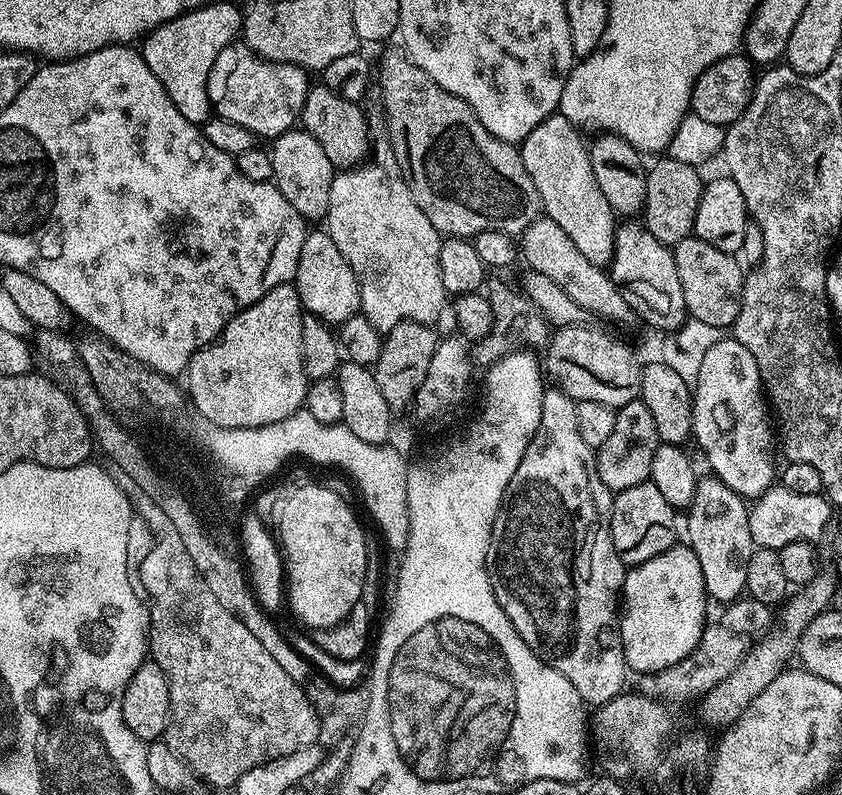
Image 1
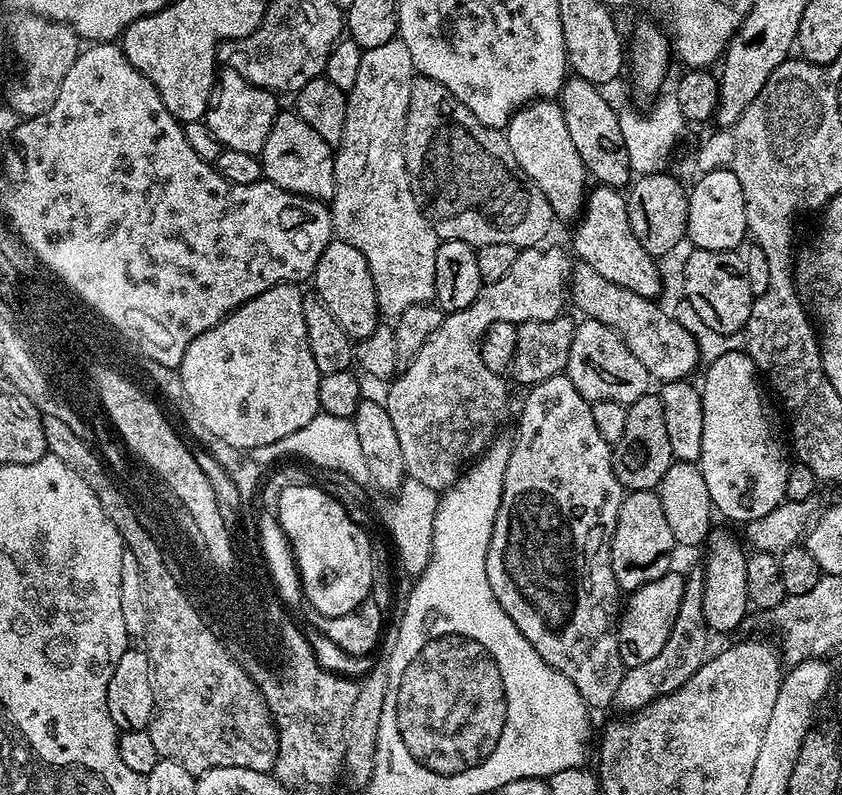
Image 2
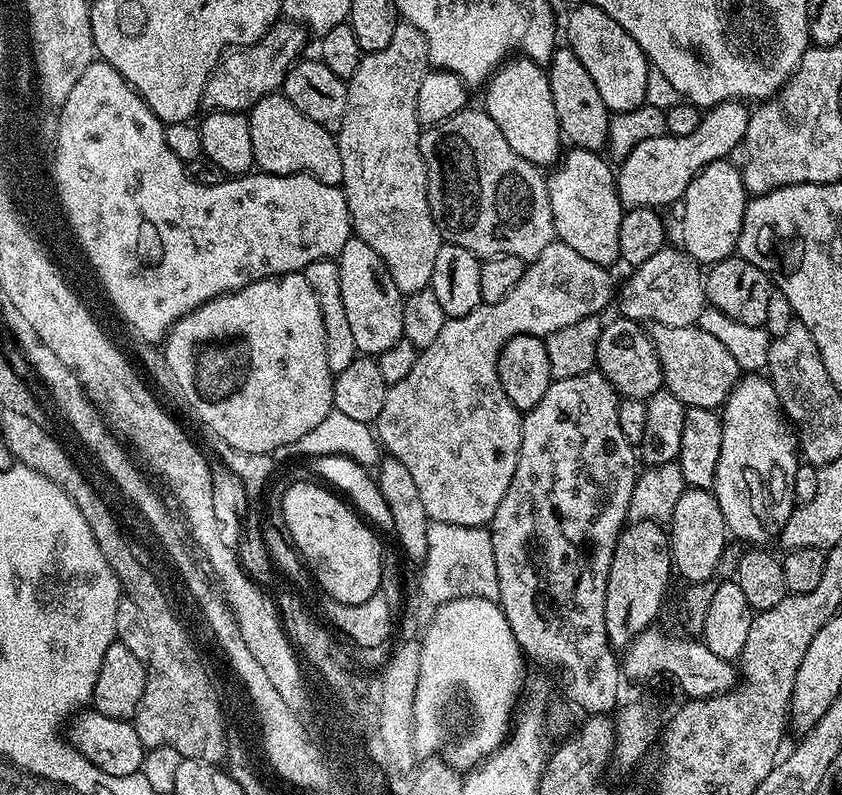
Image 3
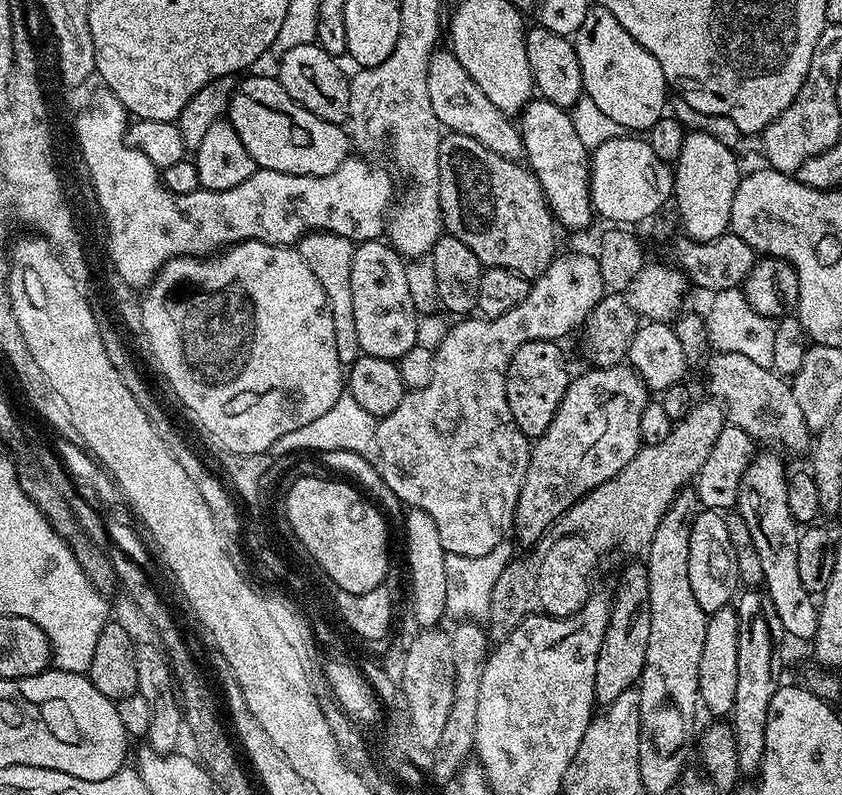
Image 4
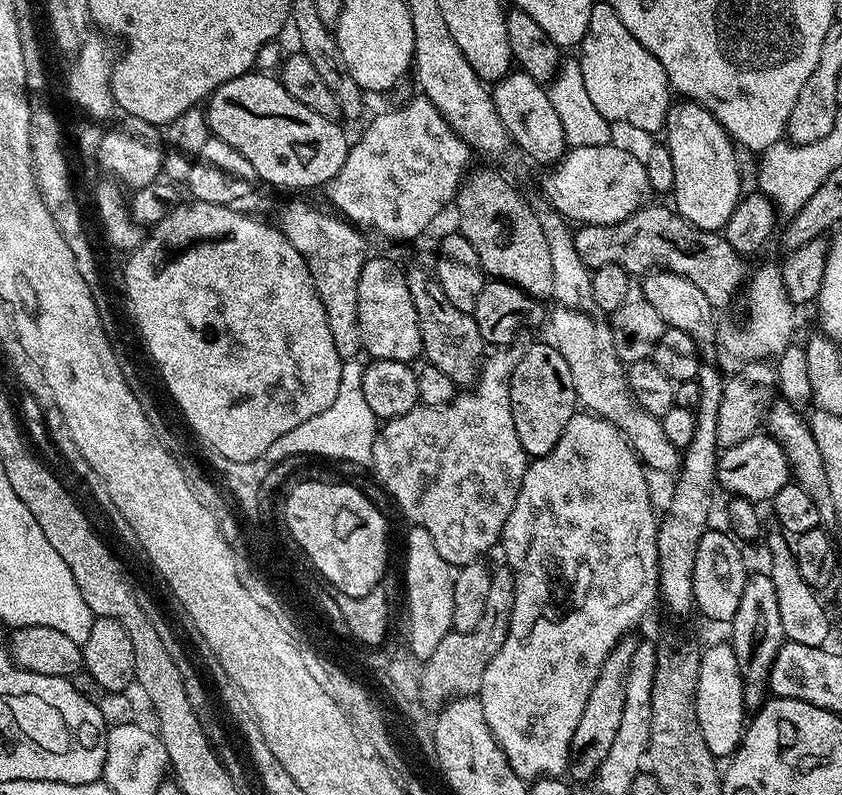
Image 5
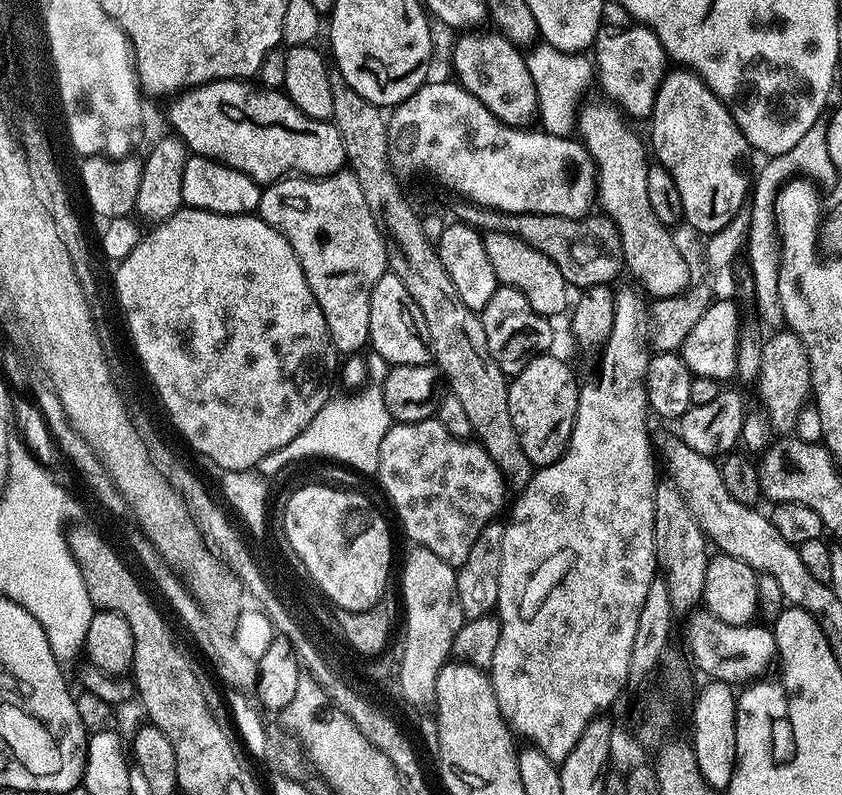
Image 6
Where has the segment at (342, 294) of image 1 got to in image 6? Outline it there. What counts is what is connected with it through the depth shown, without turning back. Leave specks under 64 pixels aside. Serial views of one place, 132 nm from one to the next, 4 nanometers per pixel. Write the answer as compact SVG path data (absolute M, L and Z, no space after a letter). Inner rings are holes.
M390 270L384 272L378 282L374 282L374 290L370 294L368 343L371 351L376 351L388 366L426 364L432 360L426 334L426 318L422 318L422 310L414 306L414 298L410 298L406 286L402 286L402 282Z

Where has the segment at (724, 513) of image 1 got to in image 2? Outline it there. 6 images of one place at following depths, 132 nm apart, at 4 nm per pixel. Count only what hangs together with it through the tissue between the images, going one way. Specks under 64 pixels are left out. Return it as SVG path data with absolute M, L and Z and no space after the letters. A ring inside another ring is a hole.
M720 526L713 527L706 541L708 561L702 565L704 589L702 590L702 610L709 629L716 632L732 632L750 612L748 591L746 590L746 548L732 532Z

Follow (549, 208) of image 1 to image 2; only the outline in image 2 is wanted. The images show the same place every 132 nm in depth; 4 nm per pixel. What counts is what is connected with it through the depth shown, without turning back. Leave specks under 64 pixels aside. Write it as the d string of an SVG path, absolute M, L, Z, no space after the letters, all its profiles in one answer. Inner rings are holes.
M555 99L534 100L519 108L510 118L506 129L508 145L518 158L518 166L546 194L550 210L557 221L575 221L584 210L586 193L590 188L590 177L582 158L578 158L578 149L566 130L564 111Z

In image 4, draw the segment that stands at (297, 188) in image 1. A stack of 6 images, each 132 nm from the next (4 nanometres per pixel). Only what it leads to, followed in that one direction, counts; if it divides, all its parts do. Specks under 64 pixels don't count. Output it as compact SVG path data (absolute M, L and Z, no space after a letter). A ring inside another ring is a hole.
M248 76L244 81L235 85L232 97L228 103L226 118L238 130L238 138L242 138L242 146L250 154L257 169L265 168L282 174L294 174L295 176L325 176L334 174L342 162L350 156L350 136L341 125L331 124L298 106L286 90L282 90L279 79L272 76Z

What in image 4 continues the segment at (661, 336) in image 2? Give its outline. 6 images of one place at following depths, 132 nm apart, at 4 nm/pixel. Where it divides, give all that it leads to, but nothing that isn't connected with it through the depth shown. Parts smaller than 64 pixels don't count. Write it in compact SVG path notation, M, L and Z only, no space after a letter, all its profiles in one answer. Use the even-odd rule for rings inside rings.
M716 352L711 356L706 362L708 394L722 403L725 419L731 427L745 430L754 440L776 442L796 454L804 450L806 452L811 447L811 429L806 426L791 383L785 377L772 368L760 366L758 362L743 357L742 354Z

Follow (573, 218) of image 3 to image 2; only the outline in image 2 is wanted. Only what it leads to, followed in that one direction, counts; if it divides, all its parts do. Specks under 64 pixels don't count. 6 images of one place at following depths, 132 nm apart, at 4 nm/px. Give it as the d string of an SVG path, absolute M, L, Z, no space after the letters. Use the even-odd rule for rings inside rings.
M593 187L587 193L584 210L574 227L576 233L572 236L571 251L579 263L589 264L591 268L598 270L598 274L602 274L602 278L618 286L626 286L626 290L634 290L634 294L659 297L660 268L656 265L659 263L649 252L642 250L638 238L634 238L634 230L630 230L628 201L621 189Z

